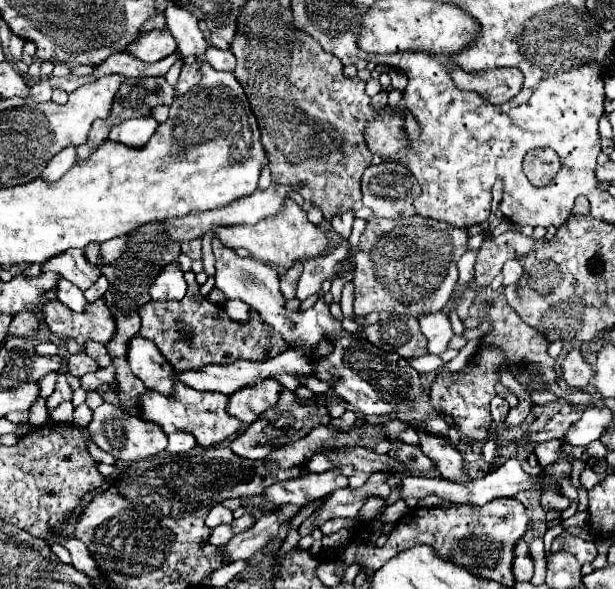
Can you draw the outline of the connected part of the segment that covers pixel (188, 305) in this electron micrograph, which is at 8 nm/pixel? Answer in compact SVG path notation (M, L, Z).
M185 272L185 280L189 288L181 302L149 302L141 310L139 334L153 340L175 370L191 370L205 364L233 364L237 360L267 360L287 350L283 338L279 338L279 334L259 318L259 314L251 312L249 322L245 324L233 322L223 306L211 304L199 294L195 272Z

